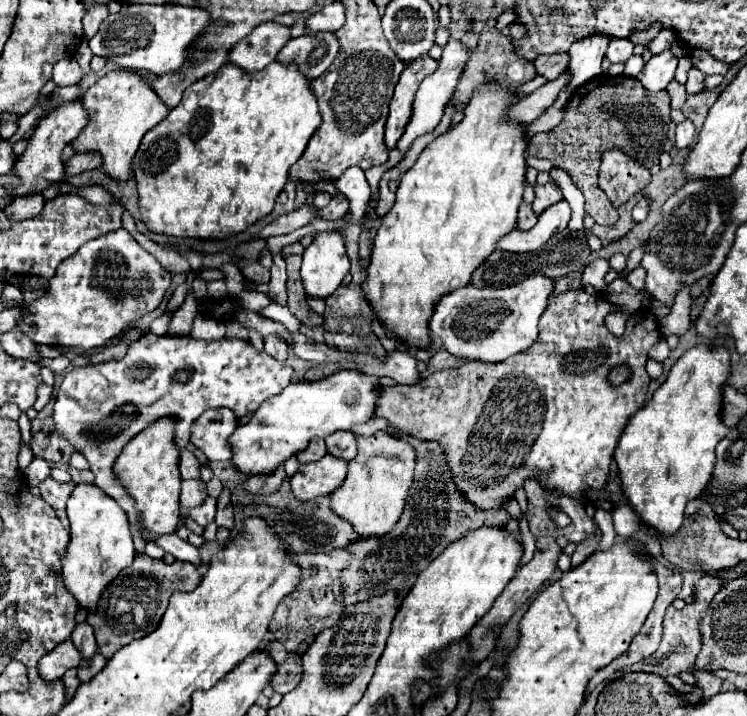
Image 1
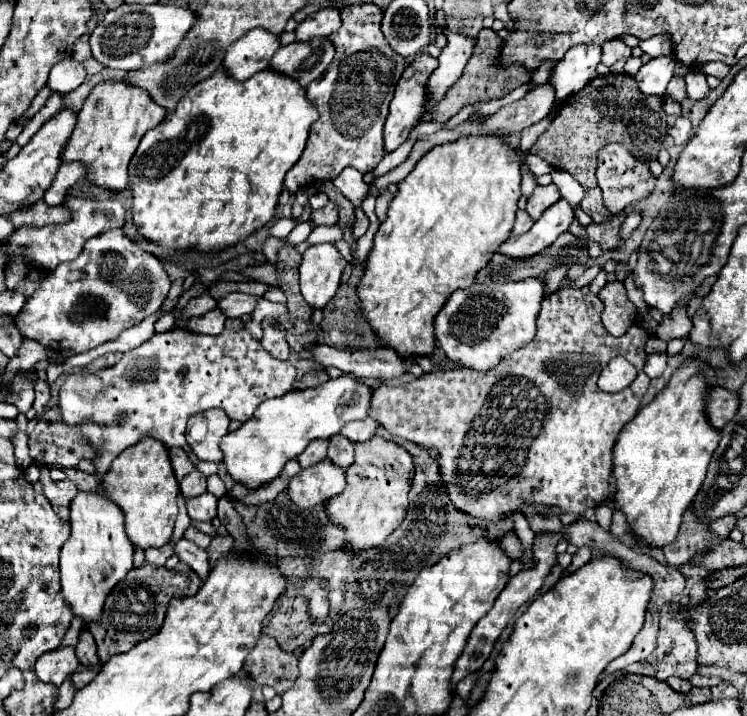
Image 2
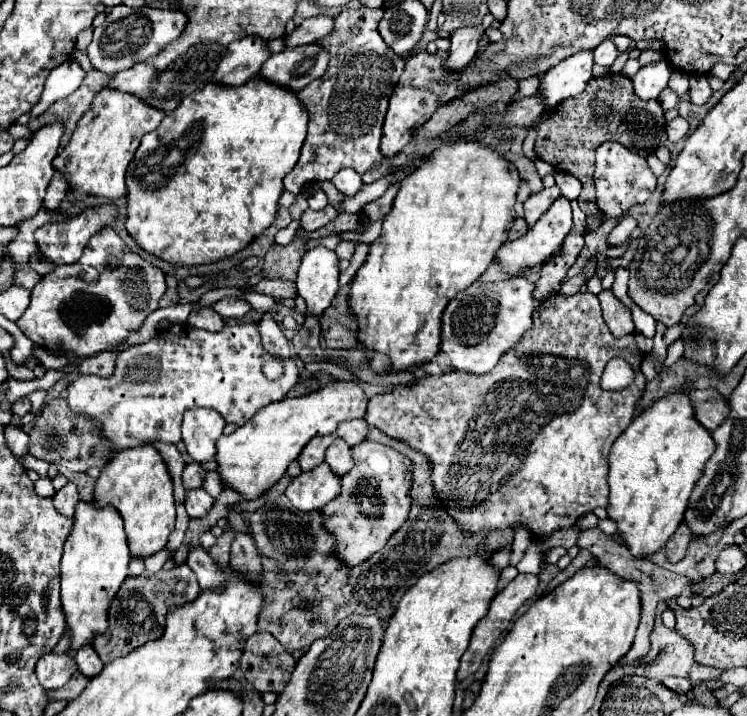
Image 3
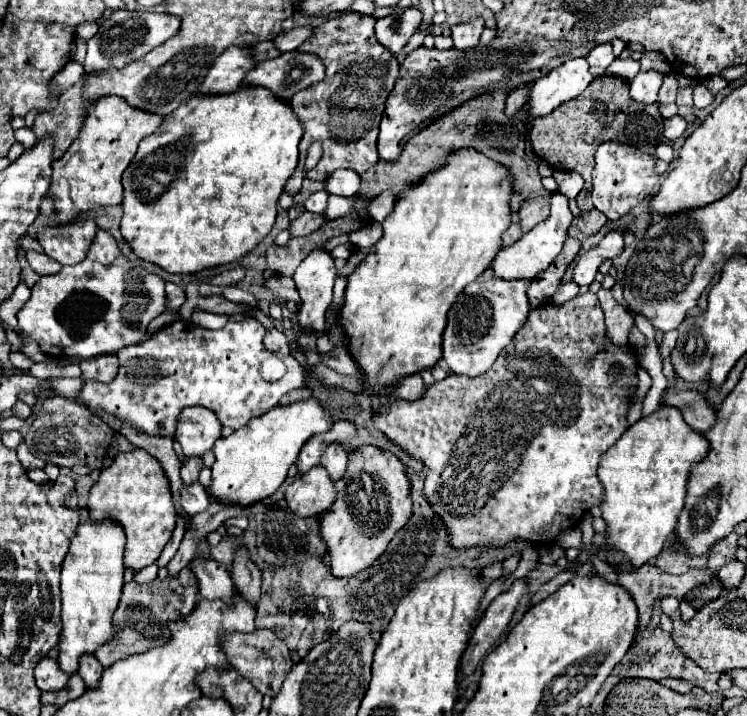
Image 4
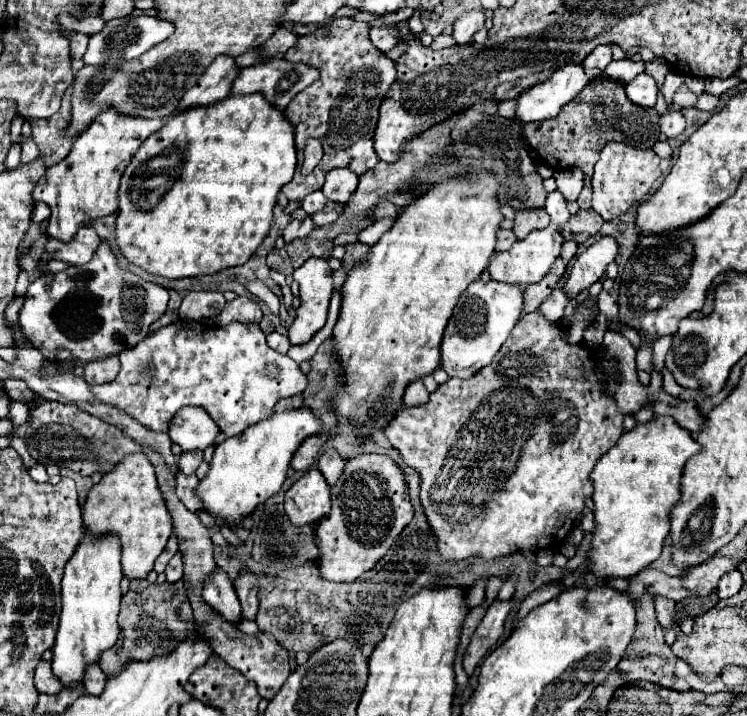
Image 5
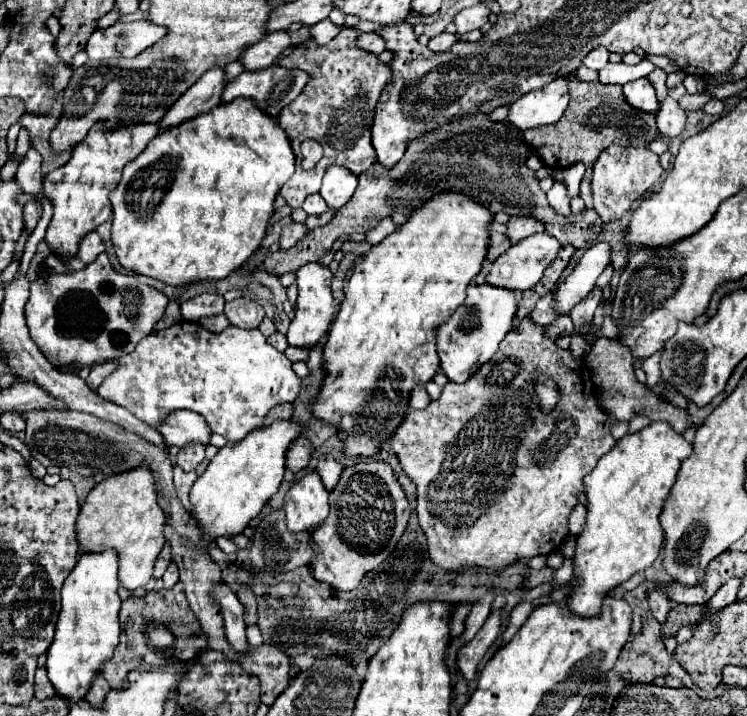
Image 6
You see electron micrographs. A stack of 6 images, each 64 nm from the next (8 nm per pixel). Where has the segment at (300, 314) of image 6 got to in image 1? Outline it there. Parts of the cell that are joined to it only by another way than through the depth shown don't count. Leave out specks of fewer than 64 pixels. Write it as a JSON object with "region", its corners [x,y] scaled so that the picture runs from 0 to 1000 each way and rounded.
{"region":[[[455,321],[426,324],[404,355],[404,397],[410,411],[439,416],[469,380],[463,335]]]}

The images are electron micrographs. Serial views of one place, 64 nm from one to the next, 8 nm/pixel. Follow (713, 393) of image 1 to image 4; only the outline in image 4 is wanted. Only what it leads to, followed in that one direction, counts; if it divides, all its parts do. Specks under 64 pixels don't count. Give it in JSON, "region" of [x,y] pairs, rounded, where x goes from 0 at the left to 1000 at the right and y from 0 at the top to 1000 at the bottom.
{"region":[[[889,564],[881,567],[878,575],[870,581],[859,581],[851,592],[846,592],[835,609],[809,634],[803,642],[801,665],[809,676],[809,701],[803,707],[806,723],[814,729],[814,746],[811,760],[814,765],[822,765],[830,777],[838,777],[846,791],[859,791],[870,782],[876,782],[892,751],[902,743],[905,726],[916,709],[918,698],[918,682],[921,682],[921,662],[942,637],[948,637],[950,620],[942,615],[942,606],[932,603],[929,598],[921,598],[916,592],[916,581],[910,581],[910,570],[889,570]]]}

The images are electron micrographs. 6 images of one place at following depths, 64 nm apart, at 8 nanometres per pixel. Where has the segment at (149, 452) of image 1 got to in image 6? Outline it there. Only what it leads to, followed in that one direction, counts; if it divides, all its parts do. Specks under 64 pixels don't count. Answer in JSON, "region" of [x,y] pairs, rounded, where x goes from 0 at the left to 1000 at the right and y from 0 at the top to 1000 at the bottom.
{"region":[[[182,651],[171,659],[145,665],[129,676],[104,721],[104,757],[107,771],[134,771],[142,765],[155,765],[161,779],[161,816],[174,827],[198,816],[203,807],[206,782],[212,779],[220,754],[220,715],[212,707],[212,687],[206,682],[206,665],[198,654]]]}

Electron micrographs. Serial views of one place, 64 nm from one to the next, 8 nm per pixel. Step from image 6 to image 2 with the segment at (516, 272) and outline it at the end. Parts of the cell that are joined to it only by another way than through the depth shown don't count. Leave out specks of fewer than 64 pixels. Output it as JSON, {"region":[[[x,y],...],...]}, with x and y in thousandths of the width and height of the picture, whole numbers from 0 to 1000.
{"region":[[[747,279],[739,285],[718,310],[715,316],[699,330],[683,330],[675,341],[669,341],[667,352],[683,360],[704,360],[720,355],[731,344],[736,344],[752,324],[760,321],[768,296],[758,279]]]}

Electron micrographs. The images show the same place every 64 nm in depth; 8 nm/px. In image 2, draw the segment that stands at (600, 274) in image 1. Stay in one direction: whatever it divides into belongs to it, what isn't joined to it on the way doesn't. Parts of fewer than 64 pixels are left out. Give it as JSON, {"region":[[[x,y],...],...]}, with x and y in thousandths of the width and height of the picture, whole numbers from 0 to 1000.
{"region":[[[790,372],[790,374],[784,374],[782,383],[779,383],[774,391],[768,391],[768,402],[782,402],[782,399],[787,399],[803,380],[806,380],[806,372]]]}

